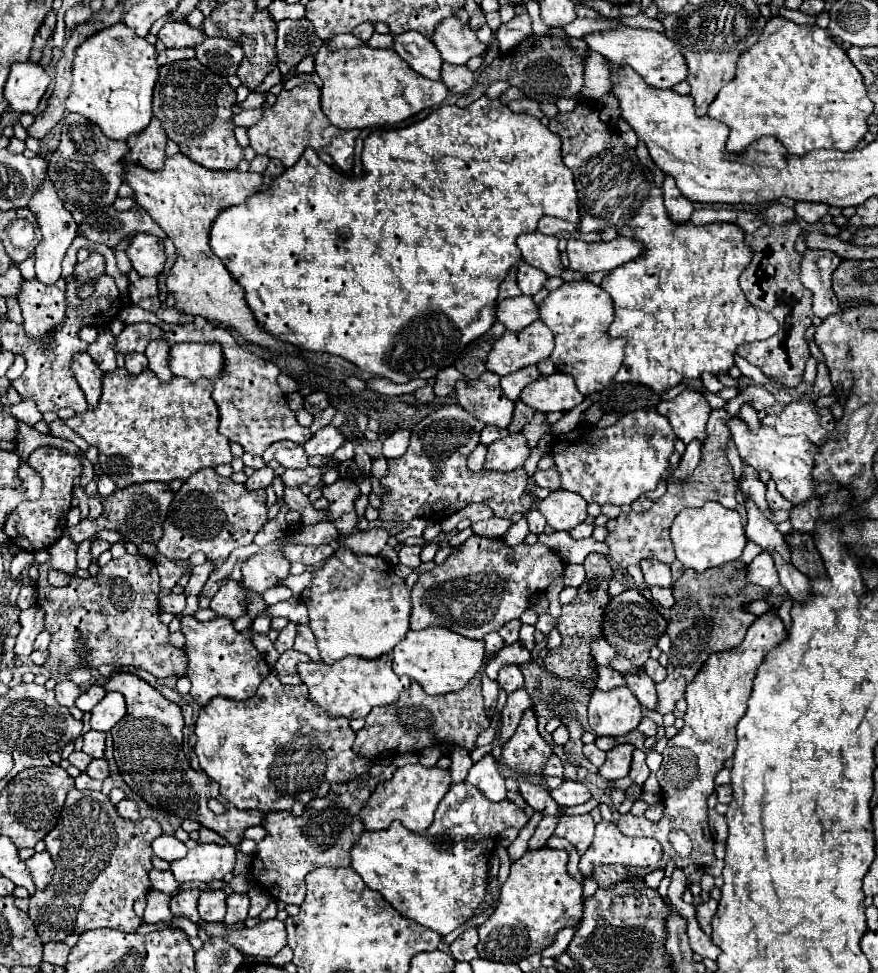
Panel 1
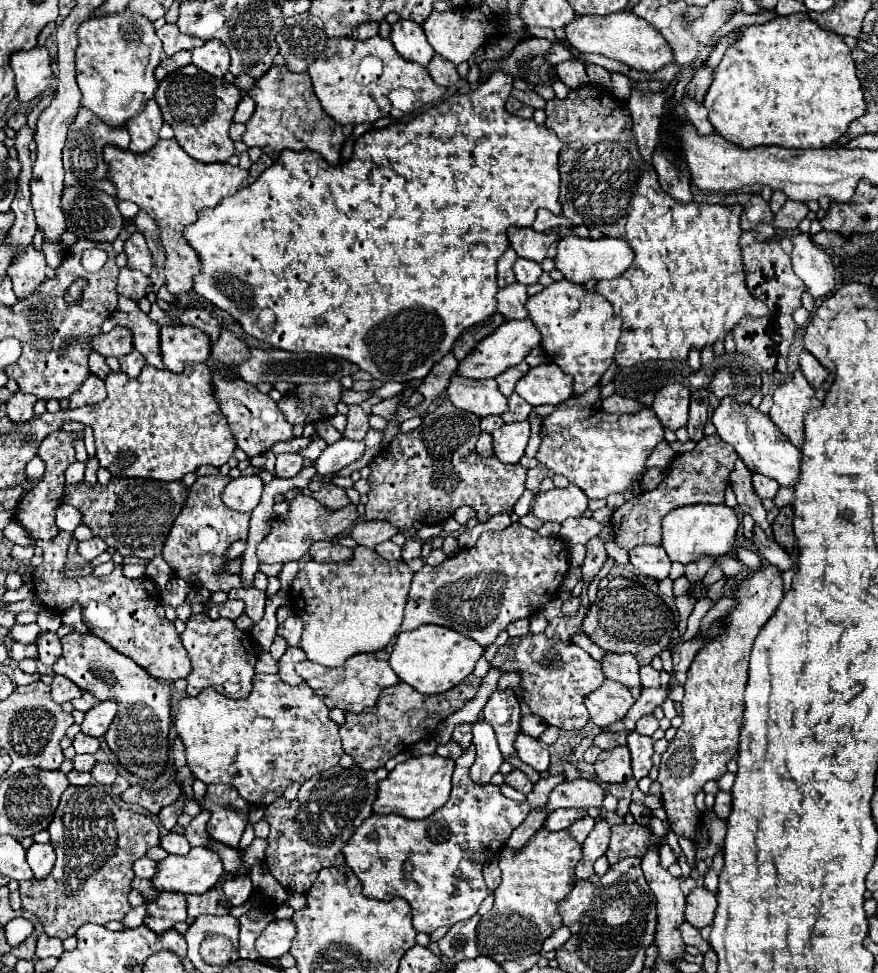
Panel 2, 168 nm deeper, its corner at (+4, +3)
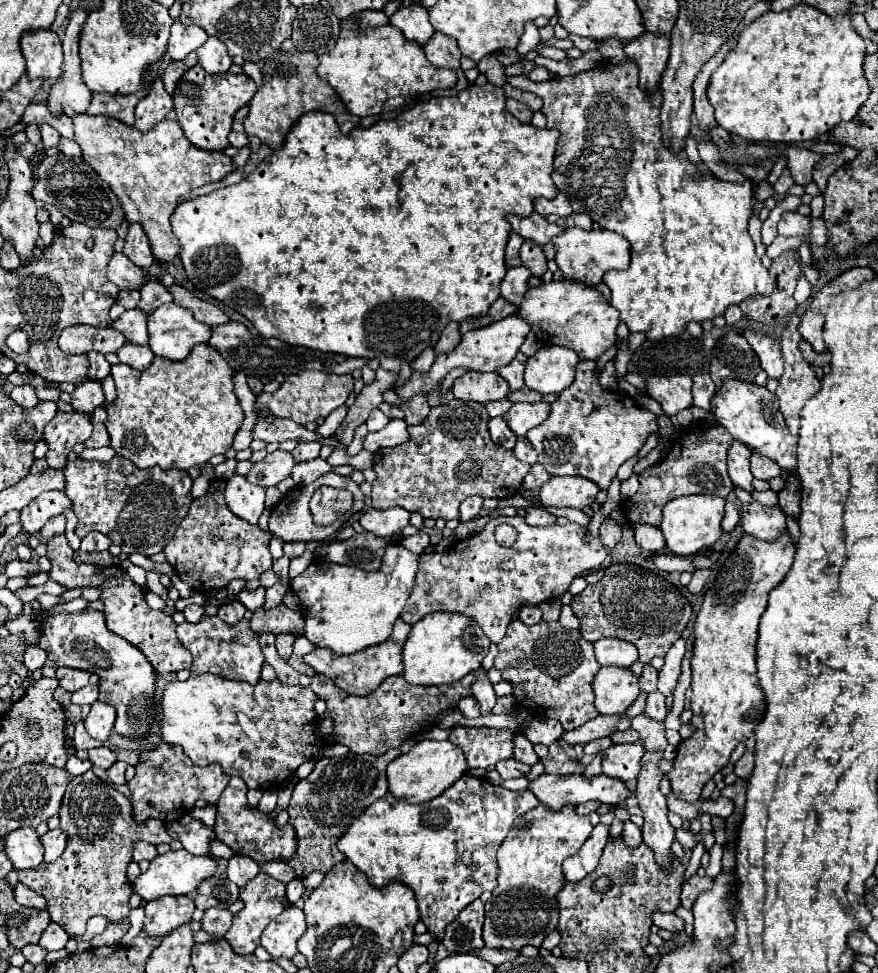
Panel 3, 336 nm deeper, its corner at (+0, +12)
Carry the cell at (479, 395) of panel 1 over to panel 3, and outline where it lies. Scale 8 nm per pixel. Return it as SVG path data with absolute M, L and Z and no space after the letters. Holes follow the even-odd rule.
M467 372L453 382L453 394L459 400L475 400L485 404L507 398L509 384L497 372Z

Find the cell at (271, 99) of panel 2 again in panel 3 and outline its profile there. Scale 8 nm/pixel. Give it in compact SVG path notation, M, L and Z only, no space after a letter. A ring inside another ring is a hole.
M277 50L271 58L267 58L261 64L245 62L243 72L257 84L257 92L249 102L249 116L243 120L245 132L249 136L257 136L263 144L267 144L271 150L279 150L285 142L285 136L293 128L293 124L299 120L299 116L307 112L327 112L331 114L339 128L343 132L349 132L359 124L359 118L349 114L343 102L337 98L335 90L319 80L315 74L317 68L317 54L313 52L283 52Z

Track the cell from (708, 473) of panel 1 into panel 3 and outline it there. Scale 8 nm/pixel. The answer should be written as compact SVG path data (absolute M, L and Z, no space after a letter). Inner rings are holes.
M715 426L711 430L705 430L703 434L697 434L697 432L681 434L677 442L675 440L671 442L667 458L655 466L649 466L641 474L641 486L629 498L629 502L623 500L621 508L627 520L633 526L635 524L659 526L663 506L669 500L685 494L711 494L711 496L727 498L729 492L733 492L735 488L727 474L727 462L725 462L731 444L733 444L733 438L731 434L727 434L727 430L723 430L723 426Z

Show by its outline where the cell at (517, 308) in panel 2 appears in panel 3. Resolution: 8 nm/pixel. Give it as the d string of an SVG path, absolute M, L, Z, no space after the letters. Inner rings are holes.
M525 266L507 270L505 278L501 280L501 296L513 306L519 306L525 298L525 292L529 290L529 278L531 272Z

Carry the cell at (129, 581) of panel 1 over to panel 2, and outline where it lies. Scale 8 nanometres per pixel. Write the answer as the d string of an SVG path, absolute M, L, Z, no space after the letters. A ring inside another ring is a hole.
M59 531L59 535L51 541L35 541L35 545L43 549L43 563L33 573L37 601L45 609L57 613L63 613L73 603L83 605L83 617L93 635L103 639L119 653L131 657L155 679L185 679L191 673L191 663L187 651L181 645L179 633L175 631L175 625L155 613L155 607L161 603L161 595L155 583L149 577L141 577L135 581L125 579L121 573L123 565L117 565L115 571L105 577L91 575L83 579L67 579L61 569L61 560L67 556L71 538L72 534Z

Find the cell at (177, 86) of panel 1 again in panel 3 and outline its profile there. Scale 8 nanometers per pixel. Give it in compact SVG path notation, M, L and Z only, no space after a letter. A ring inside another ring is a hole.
M199 64L189 68L181 80L175 86L173 92L173 102L175 102L175 112L177 112L177 122L181 124L185 138L201 148L201 150L225 150L229 146L229 132L231 132L231 122L233 114L249 104L249 100L255 94L255 82L247 78L245 74L207 74Z

